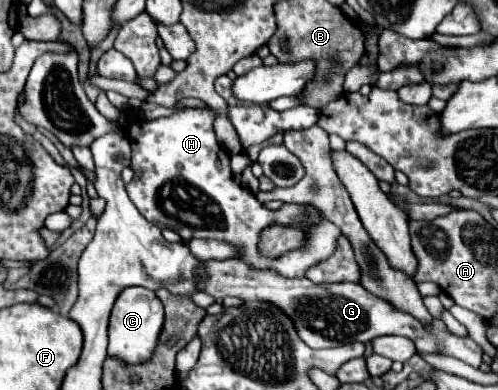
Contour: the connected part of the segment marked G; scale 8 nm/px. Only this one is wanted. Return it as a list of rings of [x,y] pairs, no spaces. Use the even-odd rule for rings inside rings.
[[[208,260],[198,268],[198,274],[206,272],[210,280],[200,284],[200,290],[214,296],[216,300],[226,296],[236,296],[244,302],[268,302],[282,310],[292,322],[298,336],[310,344],[310,348],[334,348],[350,342],[368,344],[376,336],[406,336],[422,352],[454,356],[474,368],[482,364],[482,348],[470,338],[458,338],[440,322],[434,320],[430,326],[422,328],[412,316],[404,312],[390,310],[386,300],[376,300],[360,284],[354,282],[334,282],[334,284],[314,284],[306,278],[286,278],[276,270],[258,270],[244,260]]]

